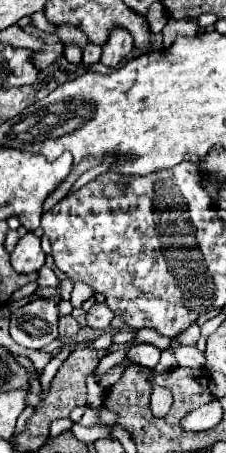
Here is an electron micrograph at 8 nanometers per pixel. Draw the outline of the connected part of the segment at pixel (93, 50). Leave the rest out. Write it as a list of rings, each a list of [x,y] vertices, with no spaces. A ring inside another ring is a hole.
[[[87,43],[83,47],[83,63],[93,65],[93,63],[99,63],[99,59],[101,59],[101,47],[95,43]]]

